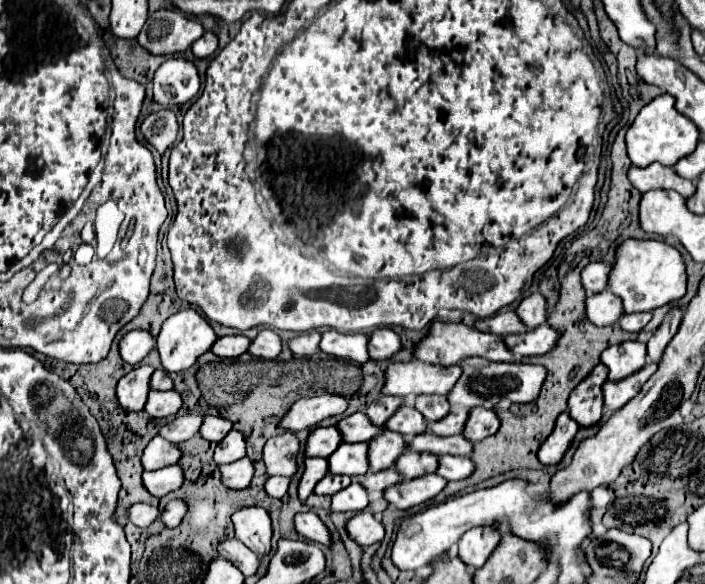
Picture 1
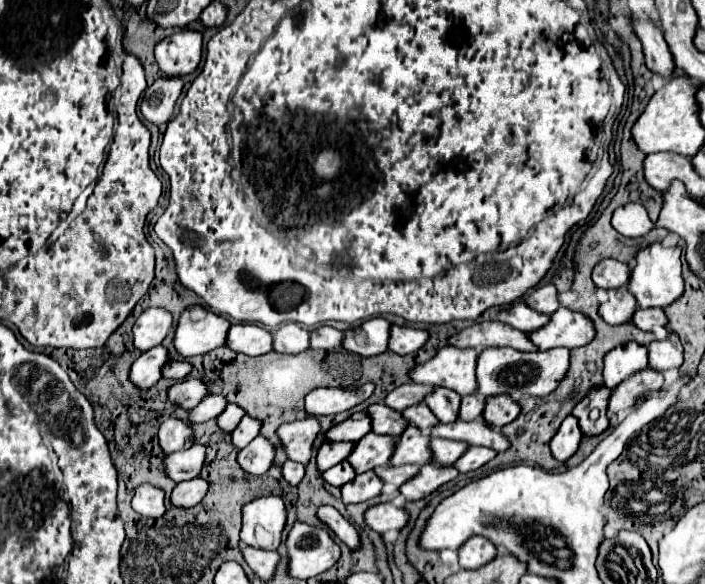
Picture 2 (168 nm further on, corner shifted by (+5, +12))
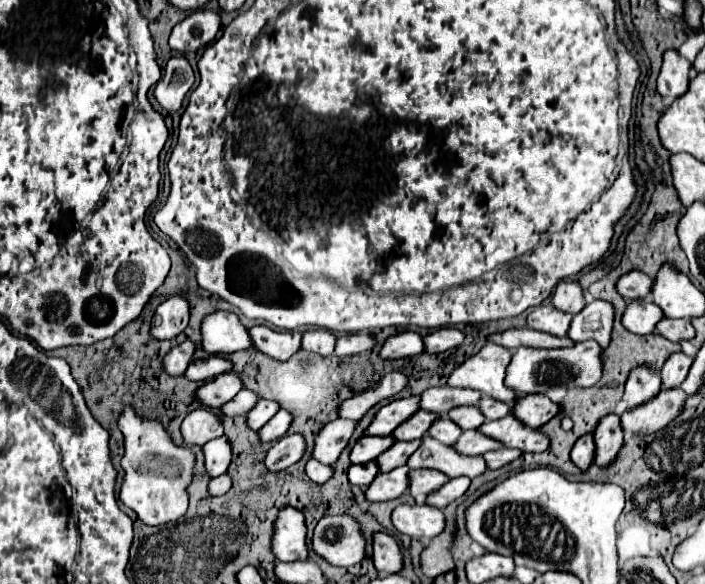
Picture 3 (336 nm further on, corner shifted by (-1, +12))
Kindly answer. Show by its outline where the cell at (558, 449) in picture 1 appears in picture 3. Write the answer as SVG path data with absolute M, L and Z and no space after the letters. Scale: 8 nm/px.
M585 434L585 436L581 436L575 442L575 446L571 450L571 460L577 464L577 468L587 470L593 464L593 458L595 458L595 442L593 442L593 436L591 434Z

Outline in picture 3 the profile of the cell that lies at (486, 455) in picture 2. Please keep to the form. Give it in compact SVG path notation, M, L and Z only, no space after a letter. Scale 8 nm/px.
M499 448L499 450L495 450L495 452L483 454L483 458L485 458L485 462L487 462L487 466L489 466L491 470L497 470L497 468L501 468L501 466L505 466L505 464L517 460L521 454L523 454L523 452L519 452L519 450Z

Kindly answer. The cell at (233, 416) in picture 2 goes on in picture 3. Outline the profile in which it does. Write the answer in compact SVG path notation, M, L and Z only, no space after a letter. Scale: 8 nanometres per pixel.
M261 400L249 414L247 414L247 424L249 428L263 428L263 424L267 424L267 420L271 420L271 416L275 416L275 412L279 412L279 404L271 402L271 400Z

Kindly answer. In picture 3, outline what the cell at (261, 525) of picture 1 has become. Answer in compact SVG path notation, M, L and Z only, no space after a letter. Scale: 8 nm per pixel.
M285 508L275 520L275 536L271 542L275 556L283 562L307 560L307 526L305 518L295 508Z

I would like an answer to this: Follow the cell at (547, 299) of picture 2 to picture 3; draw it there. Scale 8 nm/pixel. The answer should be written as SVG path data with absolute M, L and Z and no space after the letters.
M561 280L551 296L551 302L555 308L559 308L563 312L569 312L569 314L581 312L585 308L581 284L577 280Z

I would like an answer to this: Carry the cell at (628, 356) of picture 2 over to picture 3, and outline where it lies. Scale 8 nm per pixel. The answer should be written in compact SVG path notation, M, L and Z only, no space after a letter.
M647 366L635 368L625 384L625 394L623 394L623 400L627 402L627 410L637 408L647 400L653 400L655 392L661 392L659 374L651 372Z

